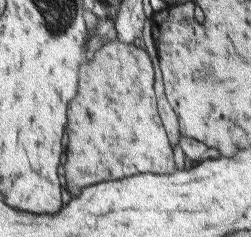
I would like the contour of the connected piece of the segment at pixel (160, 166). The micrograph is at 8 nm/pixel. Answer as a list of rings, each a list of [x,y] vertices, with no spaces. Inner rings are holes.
[[[116,39],[113,42],[109,40],[106,44],[95,53],[94,59],[90,62],[80,65],[80,79],[78,82],[79,90],[76,97],[73,99],[73,125],[69,125],[69,147],[68,147],[68,161],[65,164],[65,177],[68,177],[69,191],[72,197],[79,195],[84,187],[88,185],[95,185],[101,181],[115,181],[123,179],[130,175],[137,175],[138,173],[157,173],[169,174],[177,170],[175,163],[173,163],[173,147],[171,142],[165,135],[163,123],[159,119],[157,113],[157,99],[155,99],[155,91],[153,91],[153,64],[148,56],[148,53],[137,46],[129,47],[129,43],[124,43]]]

